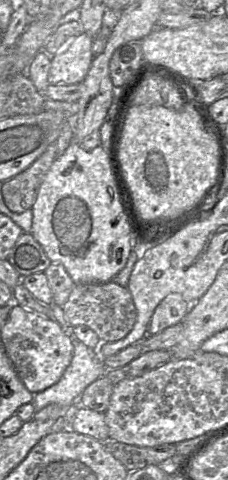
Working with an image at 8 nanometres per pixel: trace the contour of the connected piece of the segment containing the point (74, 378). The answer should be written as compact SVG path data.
M73 338L73 357L60 380L33 396L36 412L50 404L68 408L78 401L83 391L94 381L105 375L107 369L98 349L90 349L81 341Z

